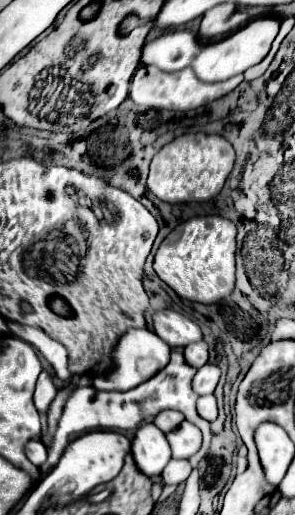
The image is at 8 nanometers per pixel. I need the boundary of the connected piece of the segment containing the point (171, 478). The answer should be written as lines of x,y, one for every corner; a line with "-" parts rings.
171,459
161,473
161,479
165,485
179,485
189,477
189,473
191,473
191,465
187,459
181,459
181,461

